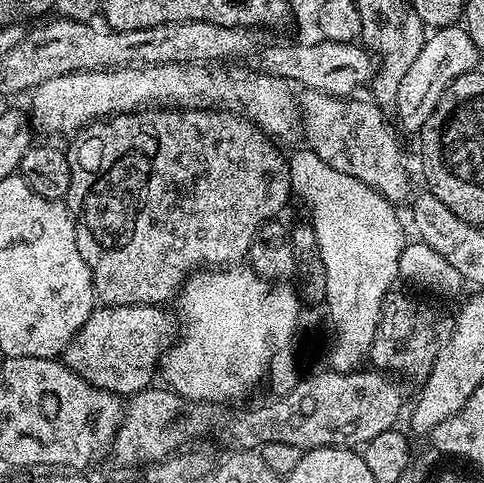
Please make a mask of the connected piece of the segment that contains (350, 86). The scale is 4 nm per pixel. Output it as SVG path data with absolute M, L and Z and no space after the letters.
M325 39L318 41L318 43L302 43L300 45L272 45L264 52L262 52L263 50L259 52L261 55L258 64L256 64L257 68L263 74L278 76L292 83L298 81L303 88L320 91L334 97L351 98L359 92L358 89L371 84L373 76L376 75L378 63L375 56L366 47L357 42L330 42Z

